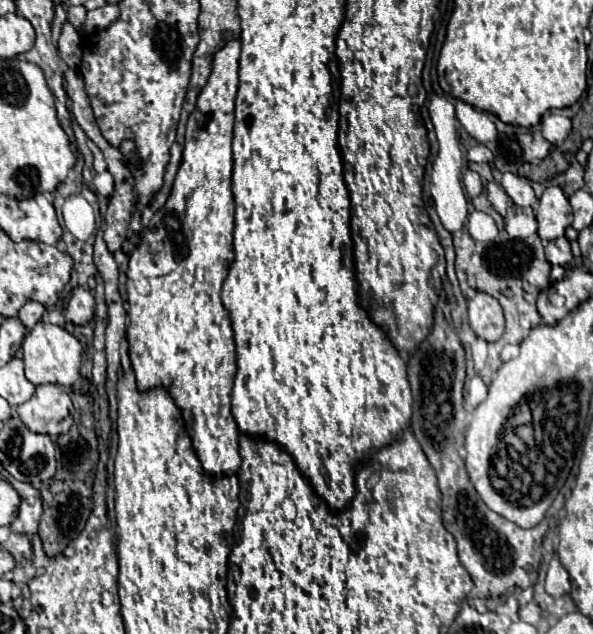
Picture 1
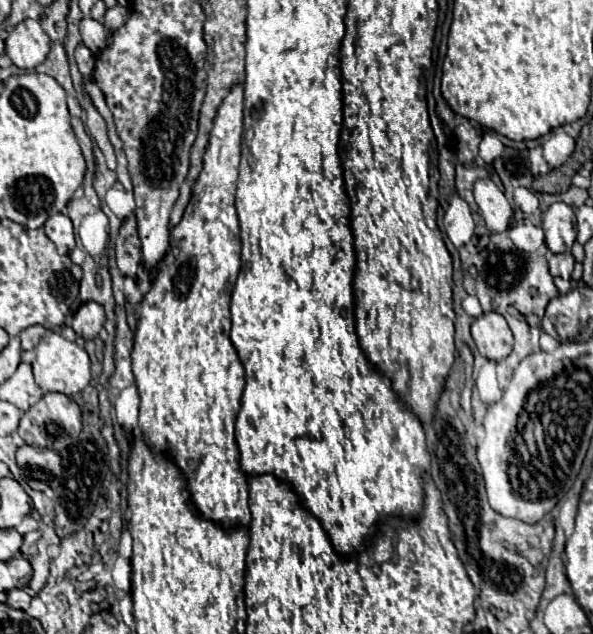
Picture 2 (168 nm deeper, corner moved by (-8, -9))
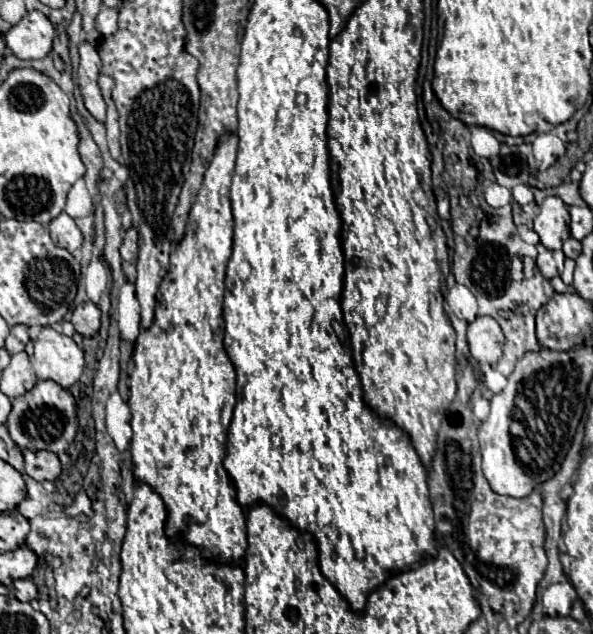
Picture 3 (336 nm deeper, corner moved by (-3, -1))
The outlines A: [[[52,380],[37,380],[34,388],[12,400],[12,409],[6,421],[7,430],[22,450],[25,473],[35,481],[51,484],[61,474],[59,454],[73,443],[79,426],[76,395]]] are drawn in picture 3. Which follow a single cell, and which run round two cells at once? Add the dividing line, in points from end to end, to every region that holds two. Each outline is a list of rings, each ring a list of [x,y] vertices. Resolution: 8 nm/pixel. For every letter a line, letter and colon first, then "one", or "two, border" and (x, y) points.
A: two, border (22, 450), (24, 448), (30, 450), (45, 449), (58, 454)

